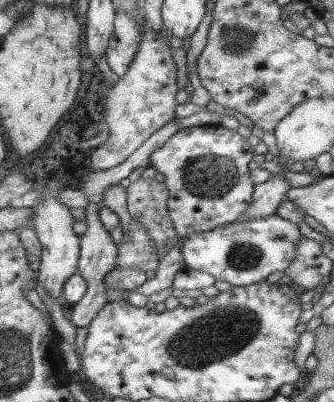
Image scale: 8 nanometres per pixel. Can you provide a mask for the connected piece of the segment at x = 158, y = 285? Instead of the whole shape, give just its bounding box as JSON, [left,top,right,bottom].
[136,244,184,297]

